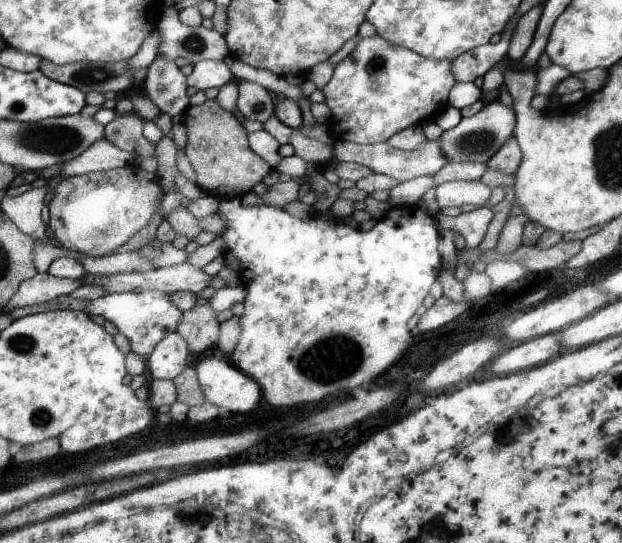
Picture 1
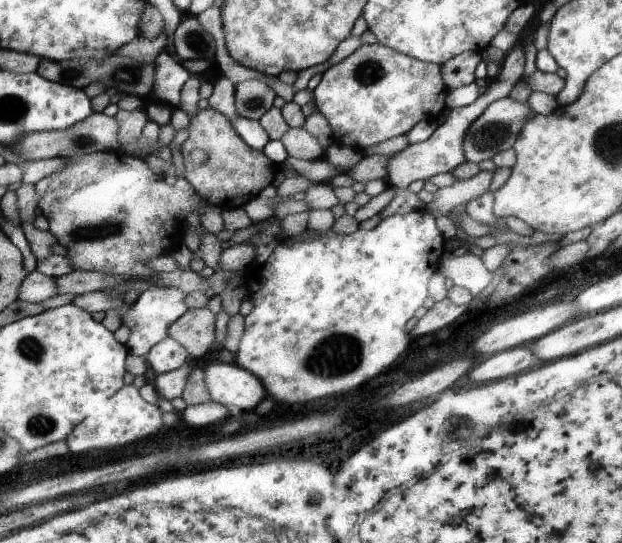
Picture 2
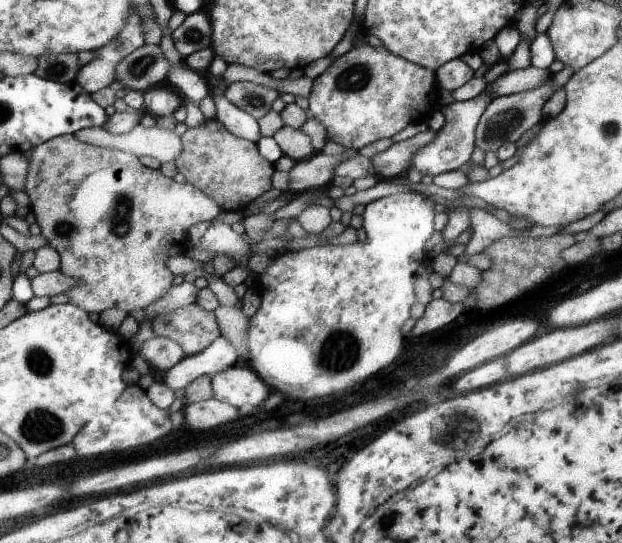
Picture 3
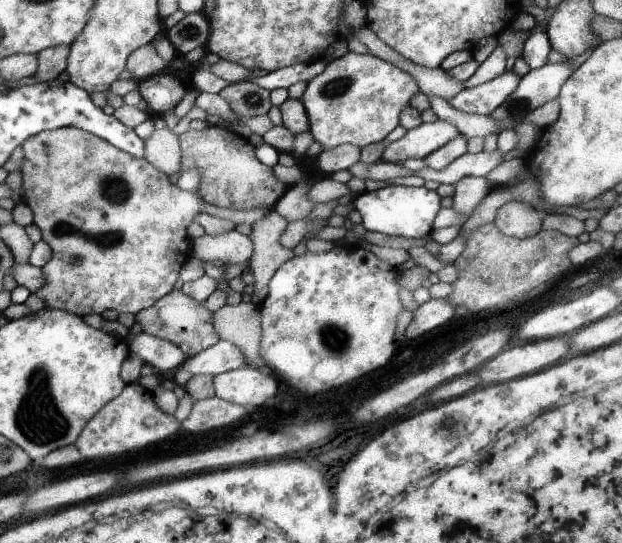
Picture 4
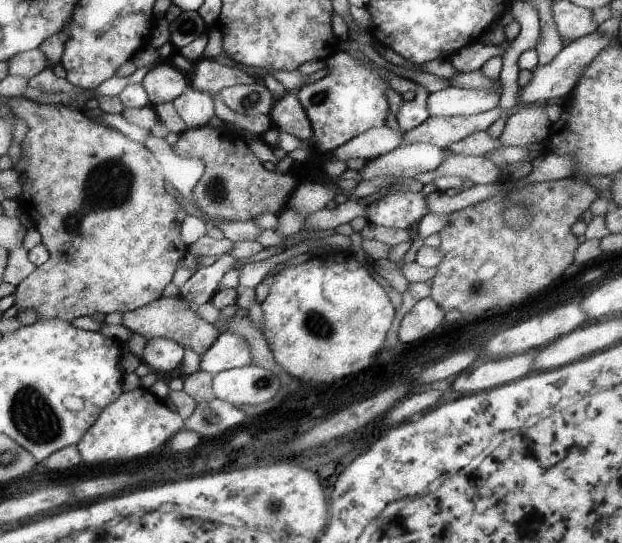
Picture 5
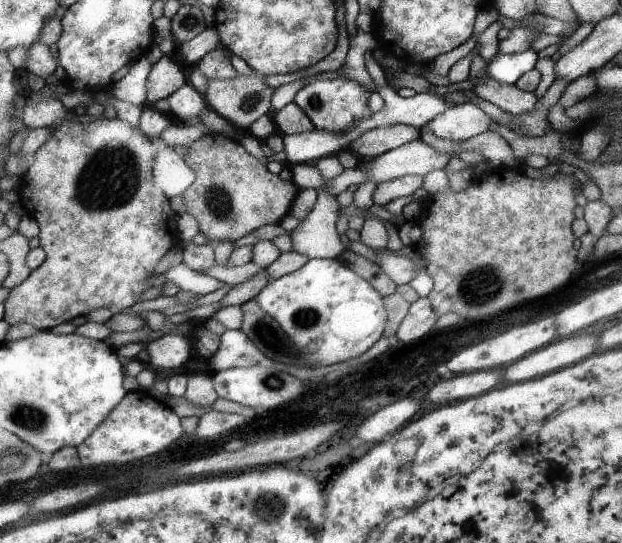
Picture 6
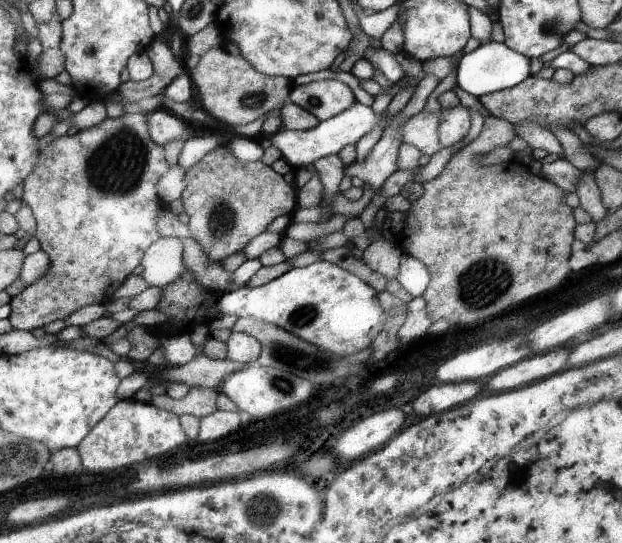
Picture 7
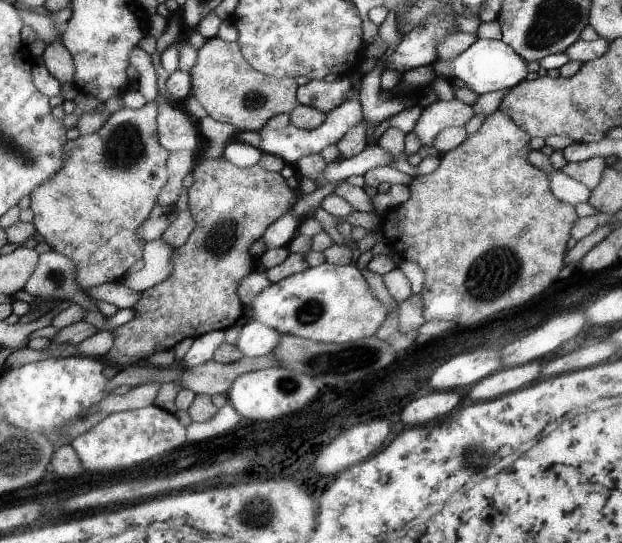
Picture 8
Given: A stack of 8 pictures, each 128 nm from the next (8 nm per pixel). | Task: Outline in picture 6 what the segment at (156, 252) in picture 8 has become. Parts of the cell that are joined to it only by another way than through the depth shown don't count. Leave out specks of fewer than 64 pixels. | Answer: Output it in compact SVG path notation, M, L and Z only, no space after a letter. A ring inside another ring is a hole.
M184 263L176 264L163 273L167 281L174 282L178 288L194 294L208 294L226 285L217 278L191 271Z

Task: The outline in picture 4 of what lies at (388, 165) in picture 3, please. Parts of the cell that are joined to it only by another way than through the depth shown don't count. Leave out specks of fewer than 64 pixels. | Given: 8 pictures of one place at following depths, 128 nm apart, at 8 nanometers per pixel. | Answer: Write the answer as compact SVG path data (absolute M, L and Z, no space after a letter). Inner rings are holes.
M438 119L436 122L423 123L408 129L402 138L386 146L381 159L401 165L406 158L424 158L442 144L456 138L458 134L458 128L446 120Z

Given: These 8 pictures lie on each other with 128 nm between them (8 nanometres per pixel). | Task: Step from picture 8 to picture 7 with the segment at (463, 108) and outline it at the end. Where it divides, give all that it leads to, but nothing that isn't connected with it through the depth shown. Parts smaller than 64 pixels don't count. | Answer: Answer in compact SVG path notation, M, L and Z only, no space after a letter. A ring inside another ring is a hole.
M442 109L436 112L422 112L408 118L400 126L402 144L409 144L419 148L423 154L433 158L444 146L439 142L439 124L443 117Z

